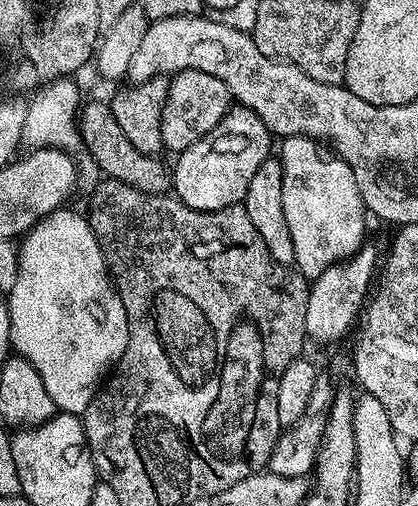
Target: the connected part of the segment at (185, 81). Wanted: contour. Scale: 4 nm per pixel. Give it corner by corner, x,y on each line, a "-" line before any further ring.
182,71
171,78
166,87
164,113
160,121
160,137
167,152
187,151
198,141
218,130
220,121
232,106
232,97
226,86
216,77
202,71

